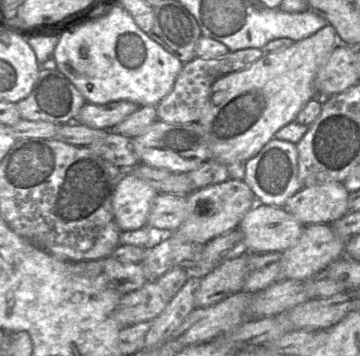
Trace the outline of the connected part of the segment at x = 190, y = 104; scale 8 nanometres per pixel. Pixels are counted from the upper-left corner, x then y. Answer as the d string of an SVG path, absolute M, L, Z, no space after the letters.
M246 48L230 52L222 57L199 58L183 64L171 92L156 105L159 120L171 124L198 122L203 108L209 99L210 88L218 78L242 70L264 55L263 49Z

